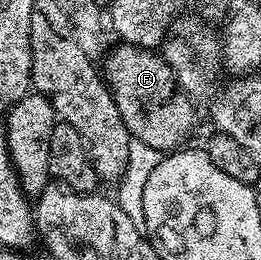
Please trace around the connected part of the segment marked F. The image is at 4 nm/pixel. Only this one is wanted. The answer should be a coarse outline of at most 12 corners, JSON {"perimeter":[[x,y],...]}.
{"perimeter":[[116,44],[102,77],[135,141],[175,152],[196,126],[163,53]]}

